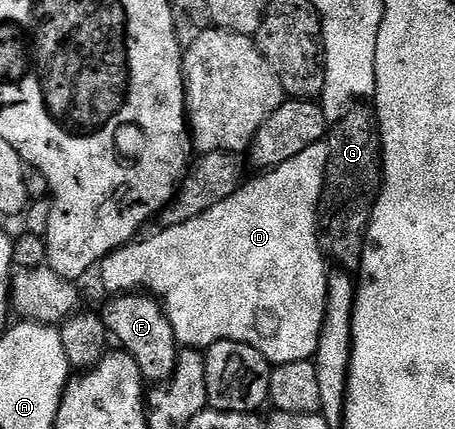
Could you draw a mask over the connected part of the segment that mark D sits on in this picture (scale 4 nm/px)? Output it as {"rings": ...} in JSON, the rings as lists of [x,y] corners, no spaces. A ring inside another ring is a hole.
{"rings":[[[326,142],[309,145],[297,157],[289,157],[281,165],[274,169],[264,170],[255,180],[244,182],[238,191],[232,193],[221,205],[213,205],[201,217],[193,217],[193,221],[185,221],[176,227],[163,227],[156,235],[148,239],[140,238],[138,241],[126,243],[124,247],[118,247],[103,258],[101,272],[103,271],[103,287],[107,293],[122,294],[135,293],[142,289],[144,292],[155,296],[163,305],[163,312],[169,317],[173,325],[173,333],[177,341],[187,349],[206,349],[223,339],[237,341],[245,345],[253,345],[257,353],[261,353],[268,363],[278,365],[280,363],[292,363],[293,361],[314,360],[315,350],[318,347],[318,338],[321,337],[322,323],[325,321],[326,289],[329,274],[329,263],[323,251],[319,248],[319,195],[323,192],[323,178],[327,172],[327,145]]]}

